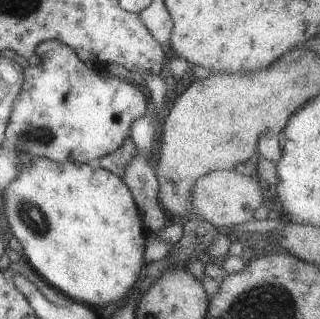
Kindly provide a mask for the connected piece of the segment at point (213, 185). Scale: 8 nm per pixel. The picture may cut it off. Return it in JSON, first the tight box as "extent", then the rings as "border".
{"extent":[192,170,263,228],"border":[[[216,170],[199,177],[192,192],[194,216],[227,228],[254,219],[254,211],[263,205],[260,182],[234,170]]]}

